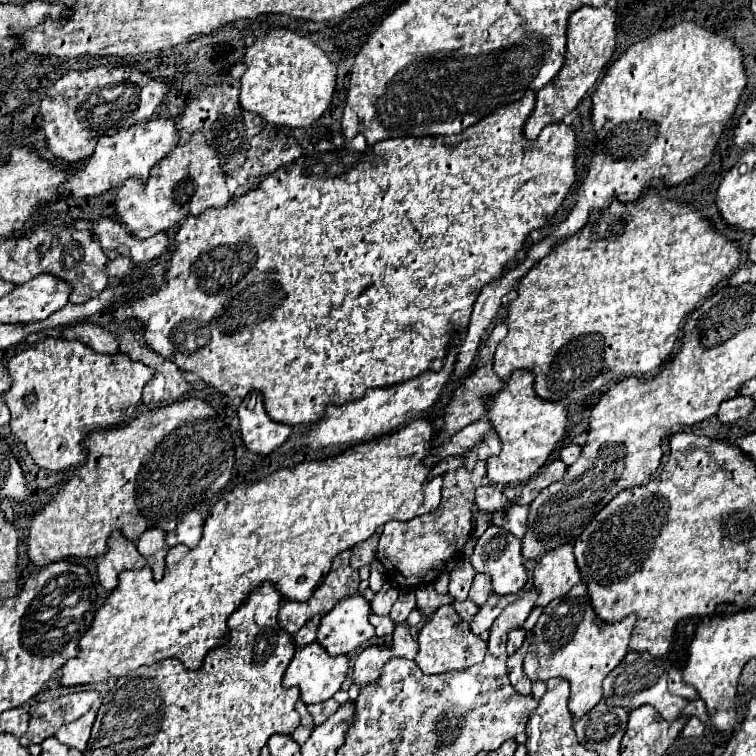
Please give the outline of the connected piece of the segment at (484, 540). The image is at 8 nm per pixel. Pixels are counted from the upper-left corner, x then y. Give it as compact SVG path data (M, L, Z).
M489 525L489 529L479 537L473 557L471 557L471 565L475 567L475 571L479 573L487 573L493 579L493 591L497 595L509 595L509 593L519 593L525 583L527 583L527 569L523 565L523 555L521 555L521 541L517 537L513 537L513 533L497 527L497 525Z

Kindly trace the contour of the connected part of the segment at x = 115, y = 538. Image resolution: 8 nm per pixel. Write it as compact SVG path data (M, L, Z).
M113 531L109 535L109 551L99 559L97 575L99 583L113 591L119 583L119 573L129 569L143 569L147 565L147 559L137 551L137 547L121 533Z

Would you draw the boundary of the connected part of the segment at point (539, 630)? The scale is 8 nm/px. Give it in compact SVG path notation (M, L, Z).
M577 583L567 595L553 599L543 609L543 615L533 627L533 653L525 657L523 669L531 681L547 681L551 677L567 679L571 685L569 711L573 717L583 717L603 699L603 679L619 665L621 657L625 657L625 653L629 651L629 637L635 619L635 615L627 615L623 621L617 623L599 621L591 607L587 587L583 583Z

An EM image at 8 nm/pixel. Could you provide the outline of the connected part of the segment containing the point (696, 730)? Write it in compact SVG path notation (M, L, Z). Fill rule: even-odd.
M691 717L689 721L687 721L687 725L683 727L683 731L681 731L681 735L683 737L699 737L701 733L703 733L703 723L697 719L697 717Z

